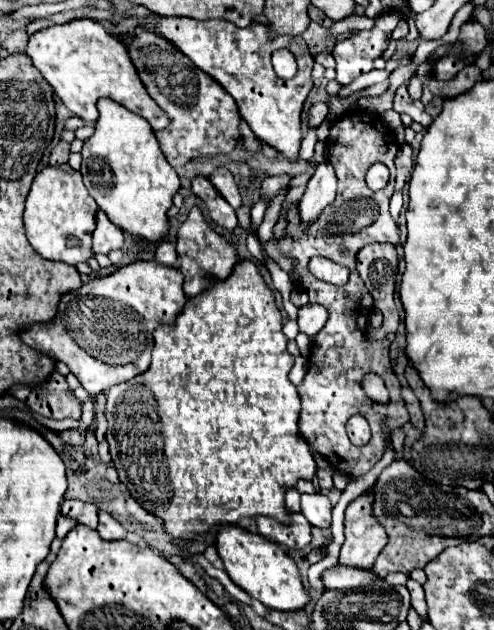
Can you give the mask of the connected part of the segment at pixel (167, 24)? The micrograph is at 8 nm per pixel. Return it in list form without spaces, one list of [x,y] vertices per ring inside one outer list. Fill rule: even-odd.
[[[125,18],[121,22],[113,22],[111,34],[121,36],[135,36],[137,28],[145,28],[149,32],[157,32],[159,36],[165,36],[181,54],[185,54],[197,68],[201,68],[205,74],[209,74],[215,82],[219,82],[237,102],[241,118],[249,124],[253,134],[273,146],[277,152],[281,152],[287,158],[297,160],[299,158],[299,146],[301,146],[301,108],[303,100],[307,98],[313,80],[311,80],[311,68],[313,68],[313,56],[307,50],[307,44],[301,36],[279,36],[269,38],[269,28],[259,22],[251,22],[247,28],[237,28],[235,24],[227,20],[207,20],[199,22],[193,18]],[[277,48],[287,48],[297,60],[297,74],[289,80],[281,80],[273,66],[271,66],[271,54]]]

